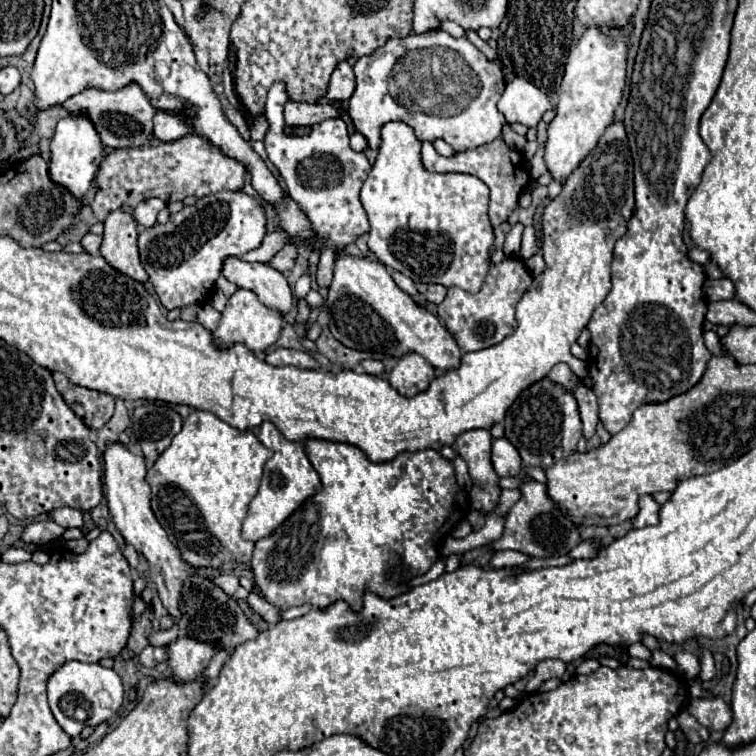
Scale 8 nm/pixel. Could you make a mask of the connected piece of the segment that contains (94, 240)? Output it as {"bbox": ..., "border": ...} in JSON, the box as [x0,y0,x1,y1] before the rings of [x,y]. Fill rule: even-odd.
{"bbox":[81,233,101,255],"border":[[[87,233],[83,239],[81,239],[81,245],[87,253],[91,255],[97,255],[99,253],[99,245],[101,245],[101,235],[93,235],[93,233]]]}

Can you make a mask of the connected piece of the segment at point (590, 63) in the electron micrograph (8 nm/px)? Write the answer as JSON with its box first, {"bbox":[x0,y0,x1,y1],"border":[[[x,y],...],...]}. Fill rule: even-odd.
{"bbox":[545,29,629,183],"border":[[[585,29],[577,45],[571,47],[563,81],[559,87],[559,101],[555,107],[555,119],[547,125],[545,141],[545,165],[555,181],[565,183],[565,179],[579,167],[579,163],[591,153],[603,135],[603,131],[613,123],[613,113],[621,101],[627,73],[627,41],[629,33],[625,29]]]}

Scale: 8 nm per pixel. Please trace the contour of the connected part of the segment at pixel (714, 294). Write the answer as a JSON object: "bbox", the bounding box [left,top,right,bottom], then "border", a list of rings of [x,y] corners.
{"bbox":[703,279,735,301],"border":[[[707,279],[703,283],[703,293],[709,301],[721,301],[721,299],[733,299],[735,287],[729,279]]]}

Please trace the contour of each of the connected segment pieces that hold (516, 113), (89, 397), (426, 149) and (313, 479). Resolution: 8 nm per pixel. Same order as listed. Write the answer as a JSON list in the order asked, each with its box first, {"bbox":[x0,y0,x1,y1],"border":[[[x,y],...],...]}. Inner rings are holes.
[{"bbox":[497,77,551,127],"border":[[[515,77],[511,83],[507,83],[497,107],[505,115],[507,123],[521,123],[527,127],[537,127],[543,113],[551,109],[551,103],[527,79]]]},{"bbox":[53,373,115,431],"border":[[[53,373],[53,379],[65,403],[89,429],[97,431],[111,419],[115,409],[115,399],[111,395],[73,385],[63,373]]]},{"bbox":[421,137,529,227],"border":[[[497,137],[495,141],[487,143],[487,145],[481,145],[477,149],[471,149],[471,151],[463,151],[463,153],[457,153],[453,157],[441,157],[433,143],[425,141],[423,143],[423,149],[421,149],[421,163],[427,171],[437,171],[437,173],[469,173],[469,175],[475,175],[479,177],[489,189],[491,189],[491,203],[489,203],[489,219],[491,219],[491,225],[497,227],[501,225],[503,221],[507,221],[507,217],[513,213],[513,209],[517,207],[517,199],[521,195],[521,191],[527,187],[529,183],[529,173],[525,169],[525,157],[515,151],[515,149],[509,149],[507,143]]]},{"bbox":[243,421,321,541],"border":[[[265,421],[259,429],[259,441],[273,449],[273,457],[265,463],[263,469],[263,477],[261,477],[261,485],[259,485],[259,493],[255,495],[255,499],[249,505],[249,513],[247,519],[243,521],[243,539],[247,541],[259,541],[263,537],[269,537],[307,497],[315,495],[321,491],[321,479],[317,475],[317,471],[313,469],[313,465],[309,463],[303,443],[299,441],[289,441],[285,439],[277,427],[269,421]]]}]

